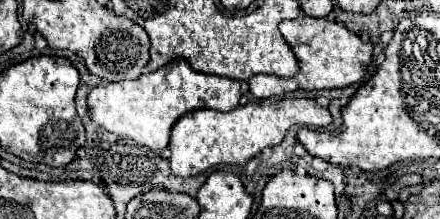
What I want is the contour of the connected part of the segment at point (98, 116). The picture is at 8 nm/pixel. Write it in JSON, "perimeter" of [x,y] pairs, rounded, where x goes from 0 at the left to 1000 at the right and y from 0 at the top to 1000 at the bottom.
{"perimeter":[[[395,269],[377,306],[382,315],[318,342],[309,370],[286,361],[214,397],[200,425],[205,543],[250,607],[295,626],[350,689],[373,689],[386,653],[386,598],[414,525],[445,498],[527,507],[532,489],[541,489],[541,461],[550,443],[541,370],[450,333],[427,297],[423,269]]]}

